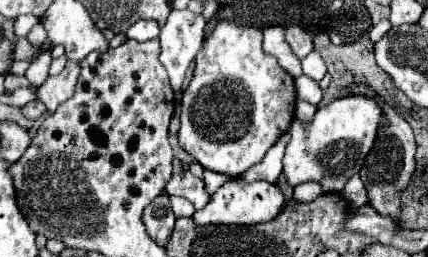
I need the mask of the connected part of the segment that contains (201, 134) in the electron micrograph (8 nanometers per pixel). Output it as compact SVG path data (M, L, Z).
M219 20L195 58L195 74L183 92L179 144L203 168L239 176L257 164L287 132L295 114L293 76L261 48L261 28Z

